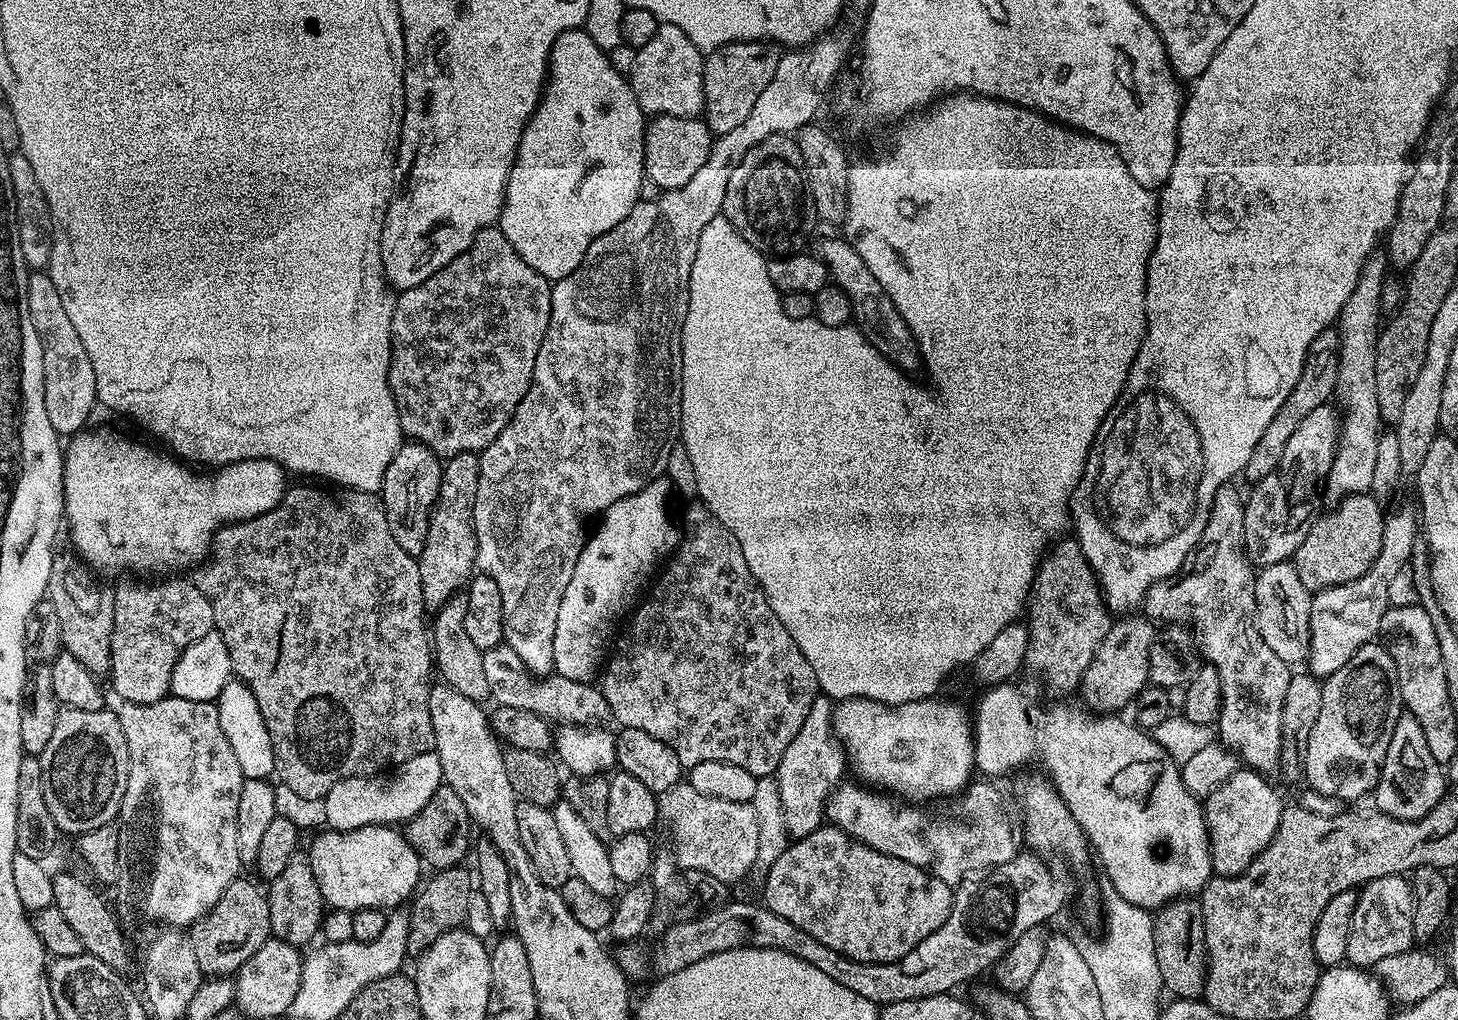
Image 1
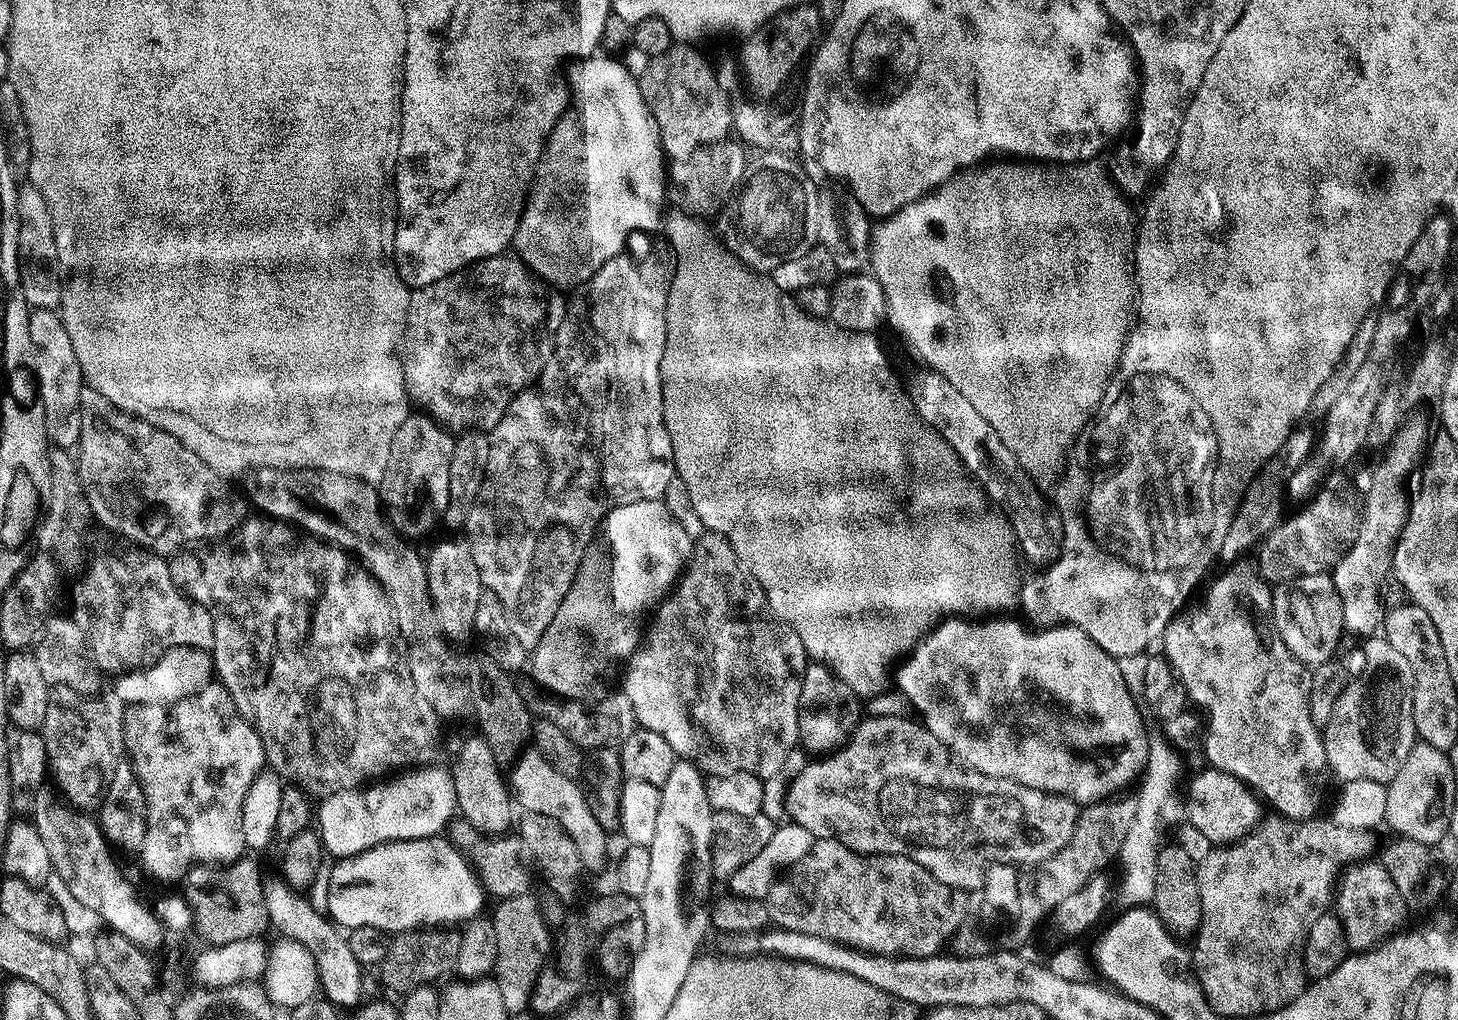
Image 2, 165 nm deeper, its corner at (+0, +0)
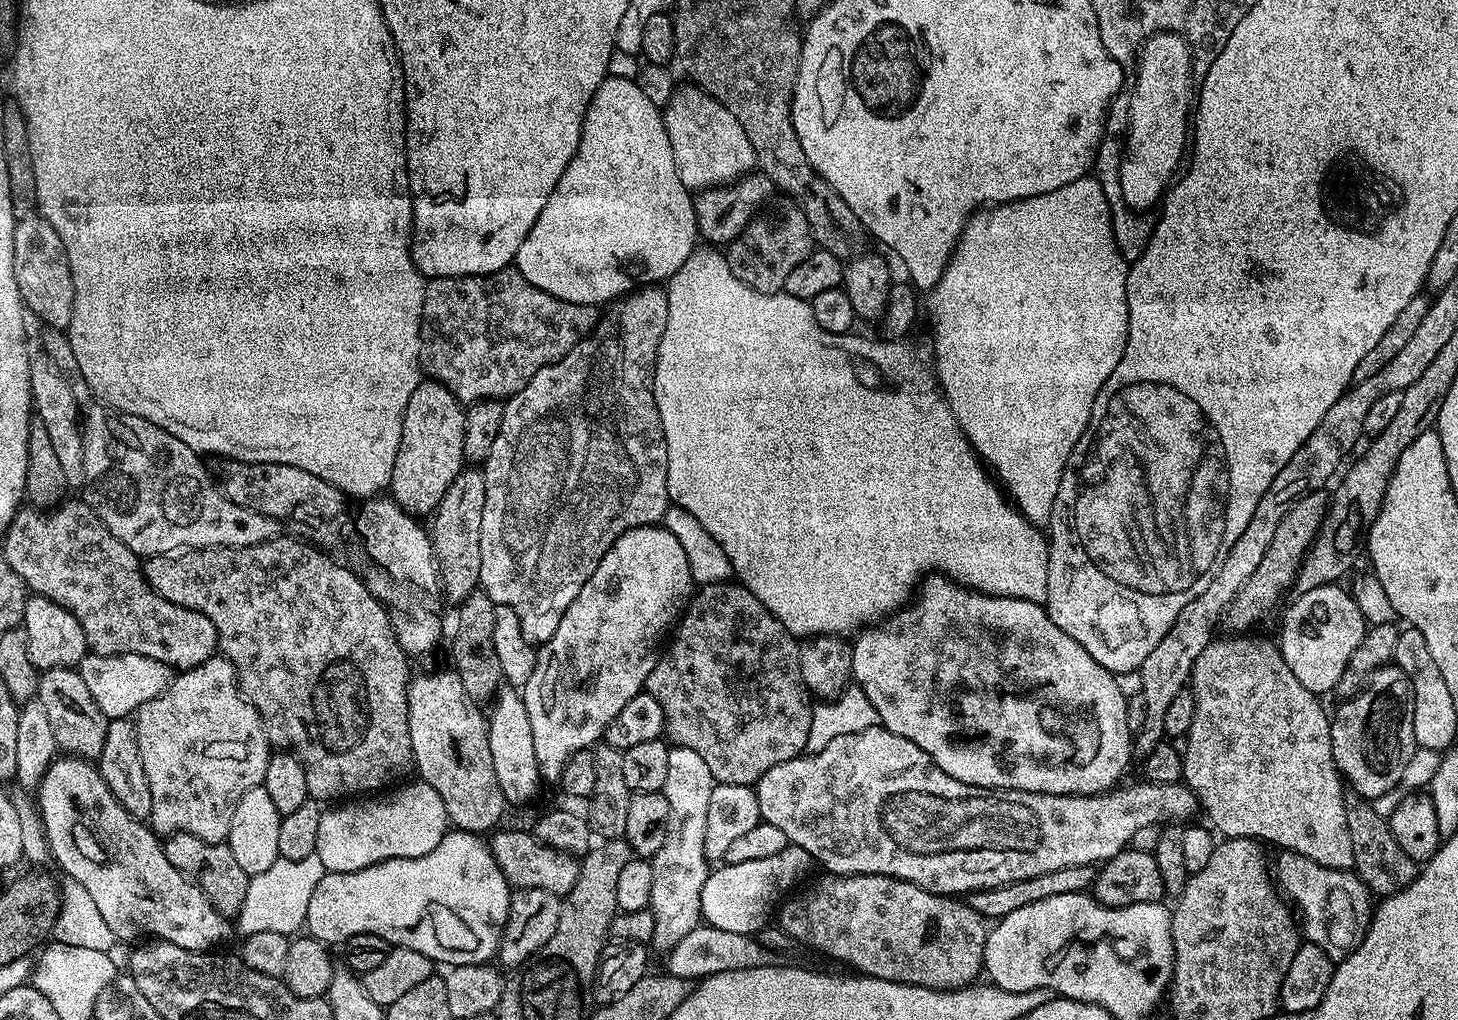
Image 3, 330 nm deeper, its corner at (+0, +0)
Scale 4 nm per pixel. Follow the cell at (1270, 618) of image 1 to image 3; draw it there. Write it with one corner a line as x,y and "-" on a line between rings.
1339,583
1327,584
1318,586
1318,590
1299,593
1295,597
1297,600
1285,610
1284,621
1280,624
1278,647
1286,666
1294,670
1294,678
1298,678
1298,682
1302,682
1306,690
1317,694
1331,693
1335,689
1338,678
1342,678
1342,670
1346,670
1366,631
1364,612
1360,609
1359,602
1346,589
1340,587
1344,586

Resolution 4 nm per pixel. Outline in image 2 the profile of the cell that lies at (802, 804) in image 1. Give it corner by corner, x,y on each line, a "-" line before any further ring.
815,662
809,663
804,672
800,709
798,710
798,726
800,727
799,743
804,744
812,754
831,754
841,747
851,736
853,728
860,723
861,701
852,693
852,688
846,686
844,680
838,679
832,669

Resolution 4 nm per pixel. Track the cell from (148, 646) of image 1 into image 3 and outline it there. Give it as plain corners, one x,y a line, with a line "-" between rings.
83,499
68,500
53,512
39,512
28,507
21,507
7,532
3,533
2,554
10,570
14,570
14,574
18,574
18,578
22,578
35,595
57,600
70,610
70,614
74,614
74,618
78,618
82,634
86,634
88,647
95,655
142,654
167,664
173,670
193,668
217,655
216,631
210,618
158,595
144,579
141,557
118,542
118,538
110,534
107,526

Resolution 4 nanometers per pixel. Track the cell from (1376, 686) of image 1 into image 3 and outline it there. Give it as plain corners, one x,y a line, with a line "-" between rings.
1398,666
1377,668
1368,677
1364,689
1352,700
1339,705
1336,716
1331,717
1330,738
1332,739
1332,757
1341,777
1357,792
1357,797
1373,801
1378,795
1389,795
1396,783
1401,783
1406,774
1406,766
1417,750
1414,738
1414,690
1407,674

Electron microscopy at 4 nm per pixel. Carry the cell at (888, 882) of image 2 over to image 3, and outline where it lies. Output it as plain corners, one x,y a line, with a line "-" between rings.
828,874
823,878
825,880
818,881
809,892
804,892
801,896
793,895
789,904
784,902
779,905
778,927
791,936
797,945
809,944
810,947
849,964
852,967
849,969
865,976
899,984
916,984
919,988
966,988
979,977
976,975
981,975
989,929
986,927
985,917
978,915
967,902
939,892
929,892
926,888
893,876

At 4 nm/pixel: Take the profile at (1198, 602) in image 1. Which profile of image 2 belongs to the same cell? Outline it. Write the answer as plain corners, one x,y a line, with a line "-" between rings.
1232,564
1208,589
1205,587
1204,597
1197,604
1189,603
1165,625
1162,652
1188,693
1189,701
1193,705
1201,704
1208,711
1202,736
1206,762
1220,772
1230,773
1243,780
1266,802
1268,800
1279,815
1299,822
1315,813
1312,811
1316,808
1316,796
1312,791
1316,788
1316,775
1320,771
1323,773
1326,768
1324,746
1321,733
1308,728
1312,724
1308,717
1310,700
1302,680
1300,684
1301,669
1297,661
1281,651
1275,643
1267,644
1252,617
1252,604
1248,601
1252,572
1254,576
1253,565
1251,568
1248,564

